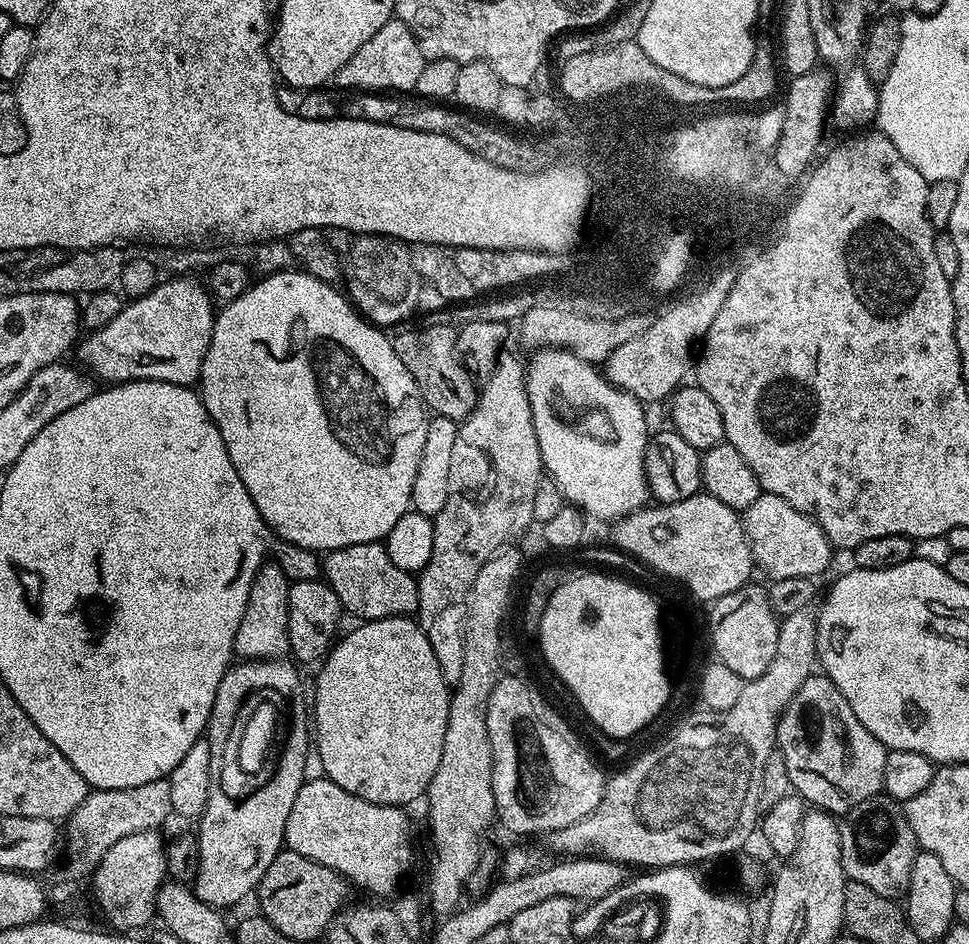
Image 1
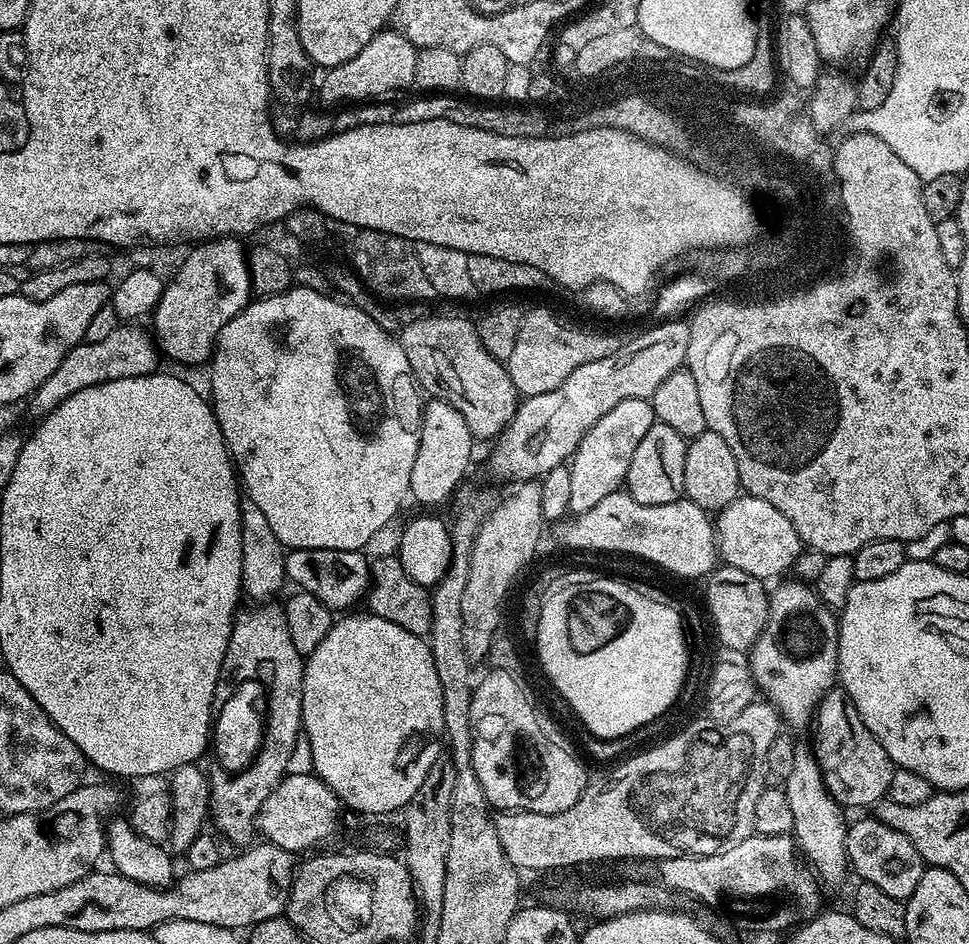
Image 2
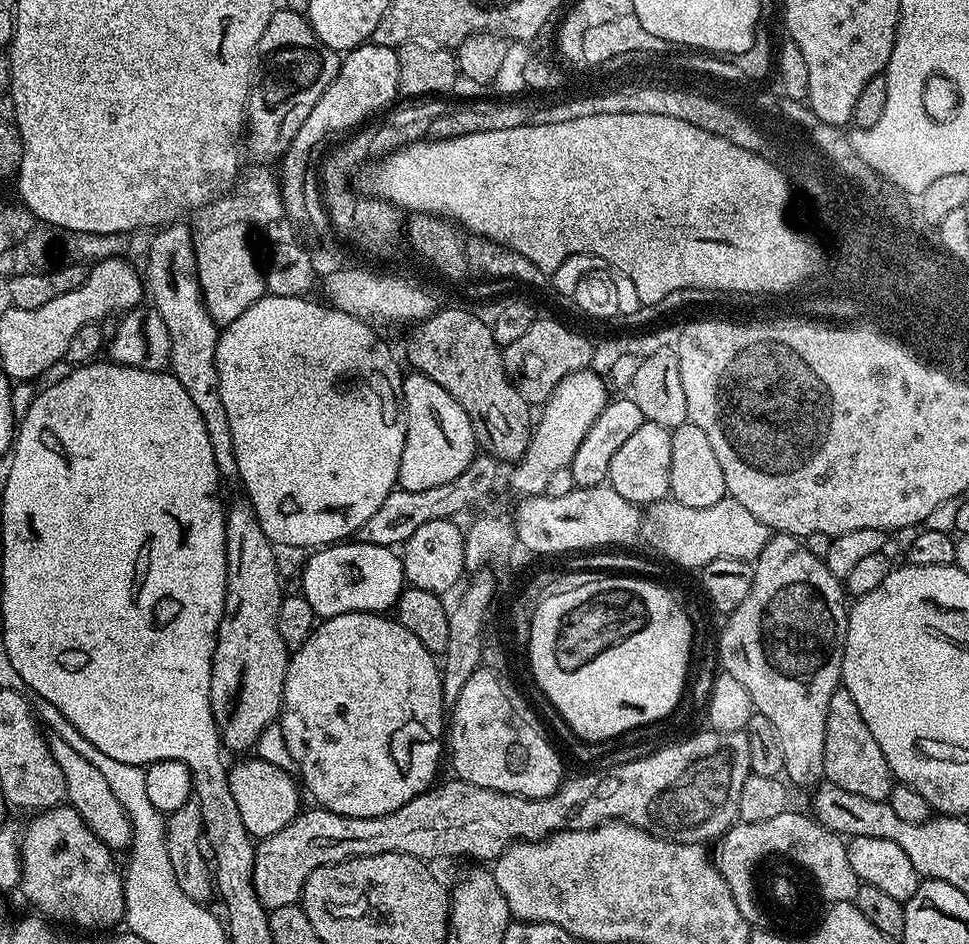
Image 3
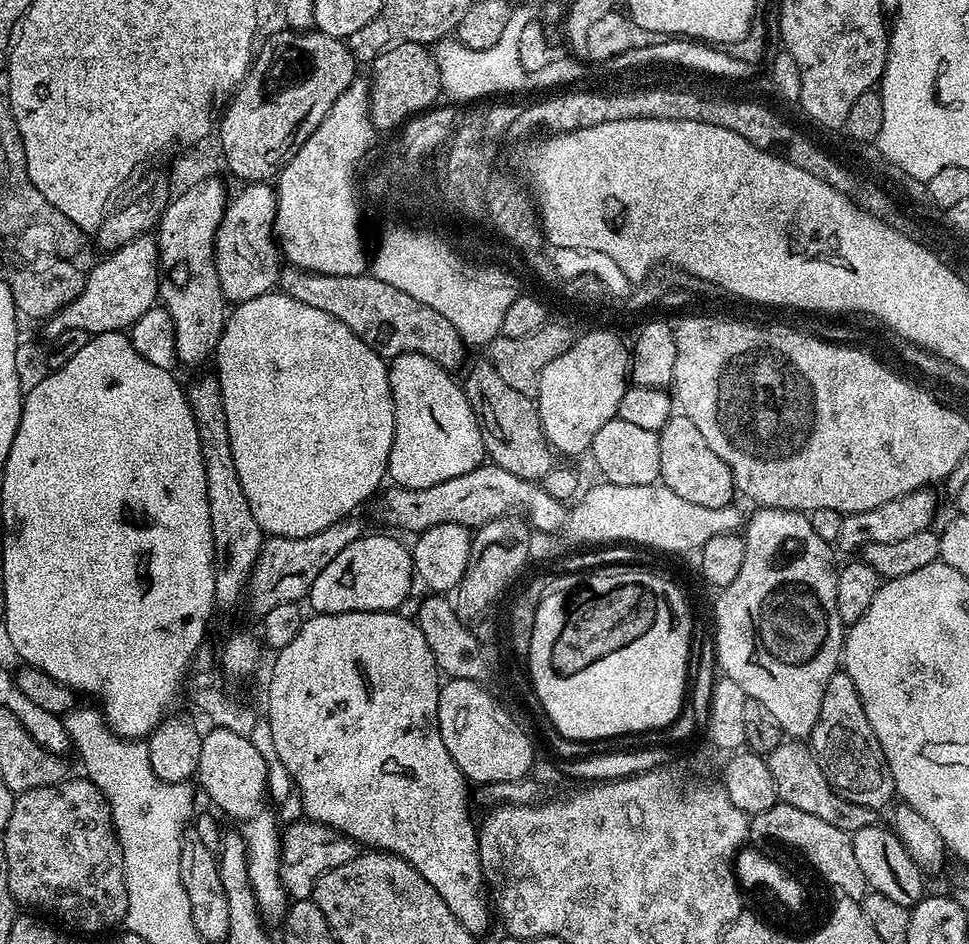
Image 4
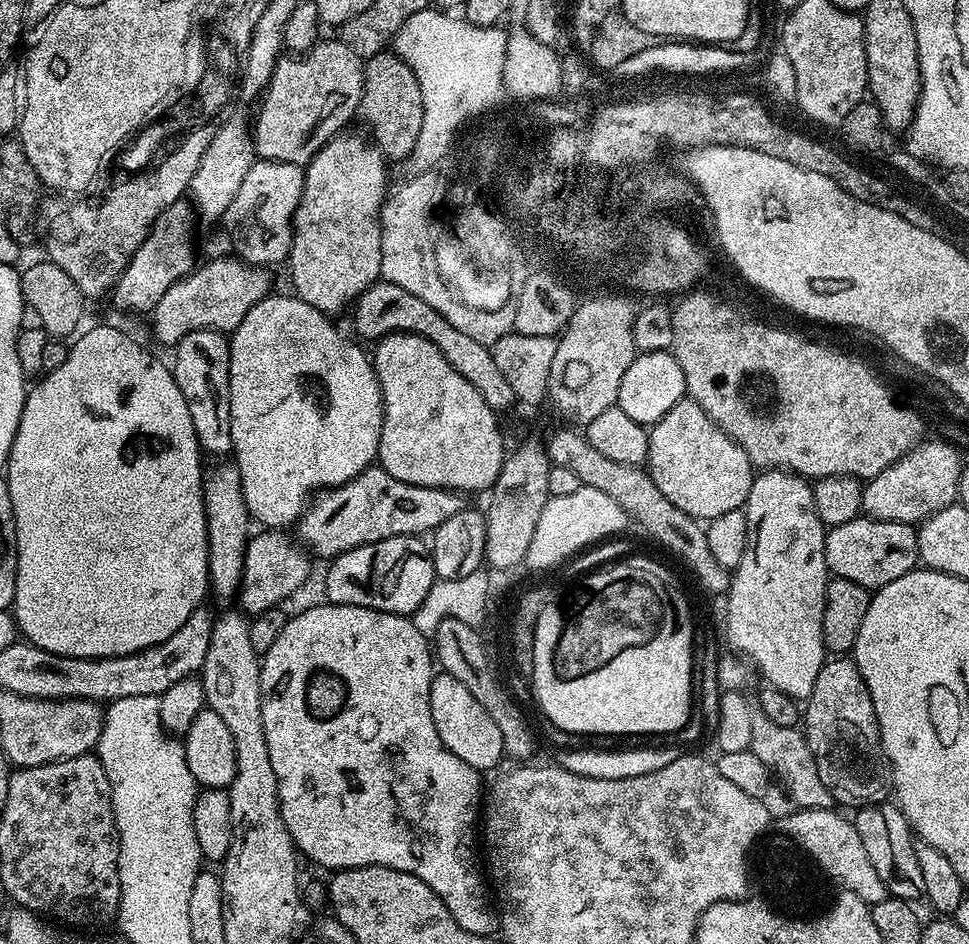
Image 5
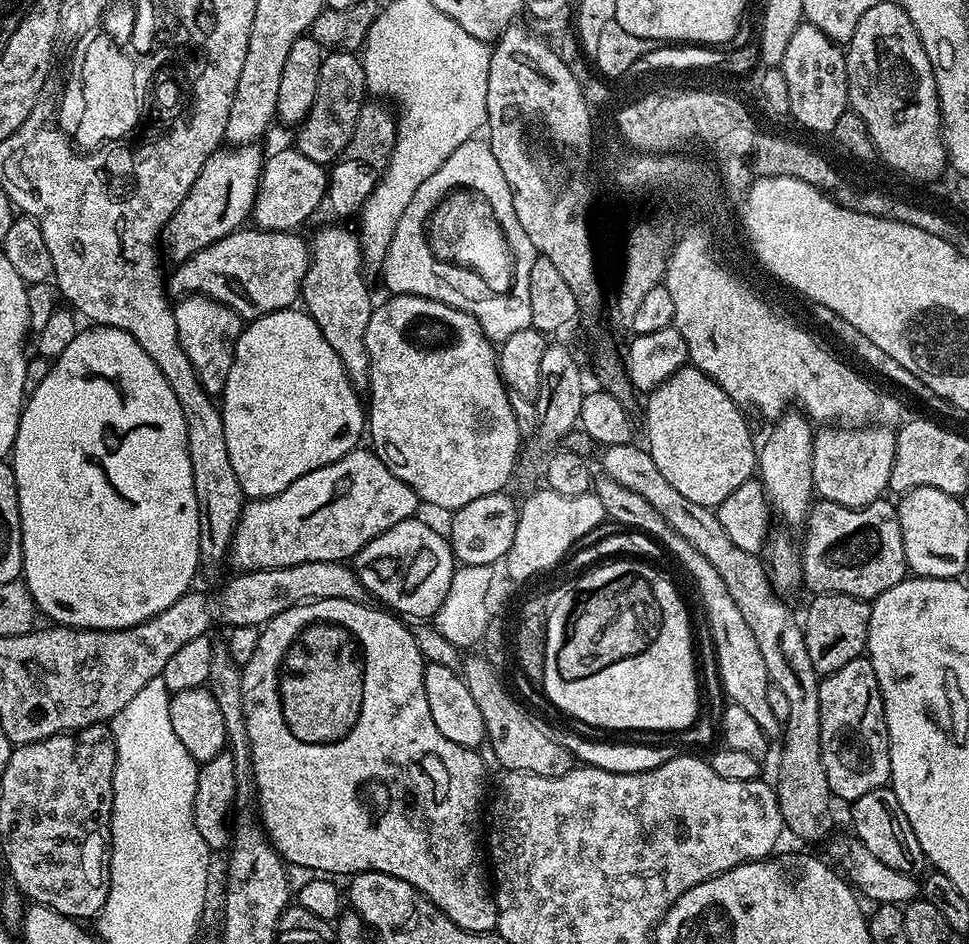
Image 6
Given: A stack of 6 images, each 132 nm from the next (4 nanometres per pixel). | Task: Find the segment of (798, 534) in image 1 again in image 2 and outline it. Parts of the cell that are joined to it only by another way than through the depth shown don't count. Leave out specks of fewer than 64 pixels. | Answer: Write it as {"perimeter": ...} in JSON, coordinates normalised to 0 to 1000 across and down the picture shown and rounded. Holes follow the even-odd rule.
{"perimeter":[[[771,523],[761,525],[757,532],[749,535],[738,548],[737,558],[742,592],[750,601],[770,604],[770,608],[789,617],[796,615],[796,610],[812,607],[828,584],[824,566],[819,557],[815,557],[815,551],[811,549],[811,544],[807,544],[807,540],[803,540],[800,536],[795,536],[795,532],[786,532],[786,528],[778,528]]]}

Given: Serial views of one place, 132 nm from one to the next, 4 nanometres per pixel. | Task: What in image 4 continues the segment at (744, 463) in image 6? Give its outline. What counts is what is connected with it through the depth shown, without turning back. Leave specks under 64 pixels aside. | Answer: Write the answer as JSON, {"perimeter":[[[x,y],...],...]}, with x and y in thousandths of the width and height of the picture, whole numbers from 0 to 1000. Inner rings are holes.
{"perimeter":[[[696,439],[680,454],[681,463],[681,508],[696,523],[708,528],[708,532],[717,532],[720,536],[737,536],[744,538],[750,534],[755,534],[757,528],[757,514],[755,512],[755,499],[737,477],[733,477],[733,471],[729,464],[724,464],[724,459],[720,457],[720,451],[712,447],[705,439]]]}

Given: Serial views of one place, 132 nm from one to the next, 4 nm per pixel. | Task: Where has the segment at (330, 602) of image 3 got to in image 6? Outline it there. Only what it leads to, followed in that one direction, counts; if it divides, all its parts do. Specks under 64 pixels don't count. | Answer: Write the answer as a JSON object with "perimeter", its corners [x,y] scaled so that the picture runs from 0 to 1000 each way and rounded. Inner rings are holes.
{"perimeter":[[[433,549],[411,553],[386,570],[365,591],[367,610],[385,637],[414,654],[445,655],[464,625],[473,594],[457,563],[449,564]]]}

